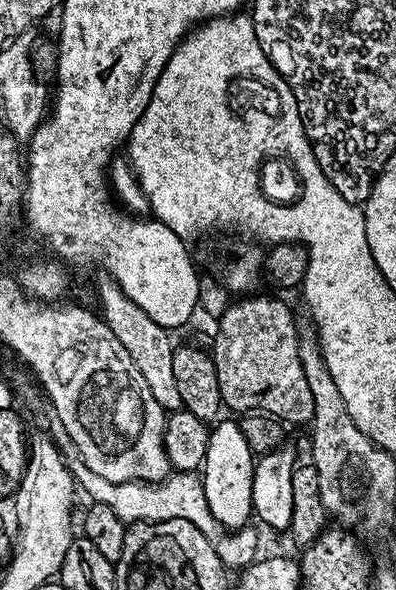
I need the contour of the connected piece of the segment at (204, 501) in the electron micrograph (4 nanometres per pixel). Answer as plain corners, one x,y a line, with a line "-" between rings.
57,419
51,420
49,436
58,447
58,452
65,457
65,463
73,475
77,488
82,489
90,496
91,502
99,501
108,507
112,507
112,511
116,511
116,515
120,515
120,519
124,522
131,523
136,521
164,521
174,519
184,519
194,524
200,529
211,541
212,547
215,548
217,555
227,567
245,567
255,560
254,552
258,549
258,533
251,527
243,527
237,531
228,531
218,520
212,515
212,511
208,507
208,499
204,495
204,487
202,486
201,476
197,472
184,473
175,472
161,483
147,483
145,481
129,481
128,483
112,483
108,479
96,475
83,463
82,458
78,456
76,447
72,443
72,439
68,435
68,431
64,431
64,423
60,423

